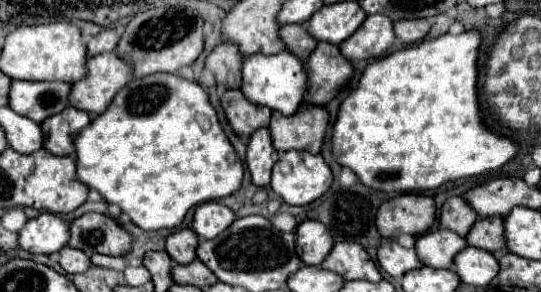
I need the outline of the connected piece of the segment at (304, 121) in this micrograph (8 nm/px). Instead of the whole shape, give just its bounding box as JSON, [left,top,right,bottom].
[270,104,330,154]

